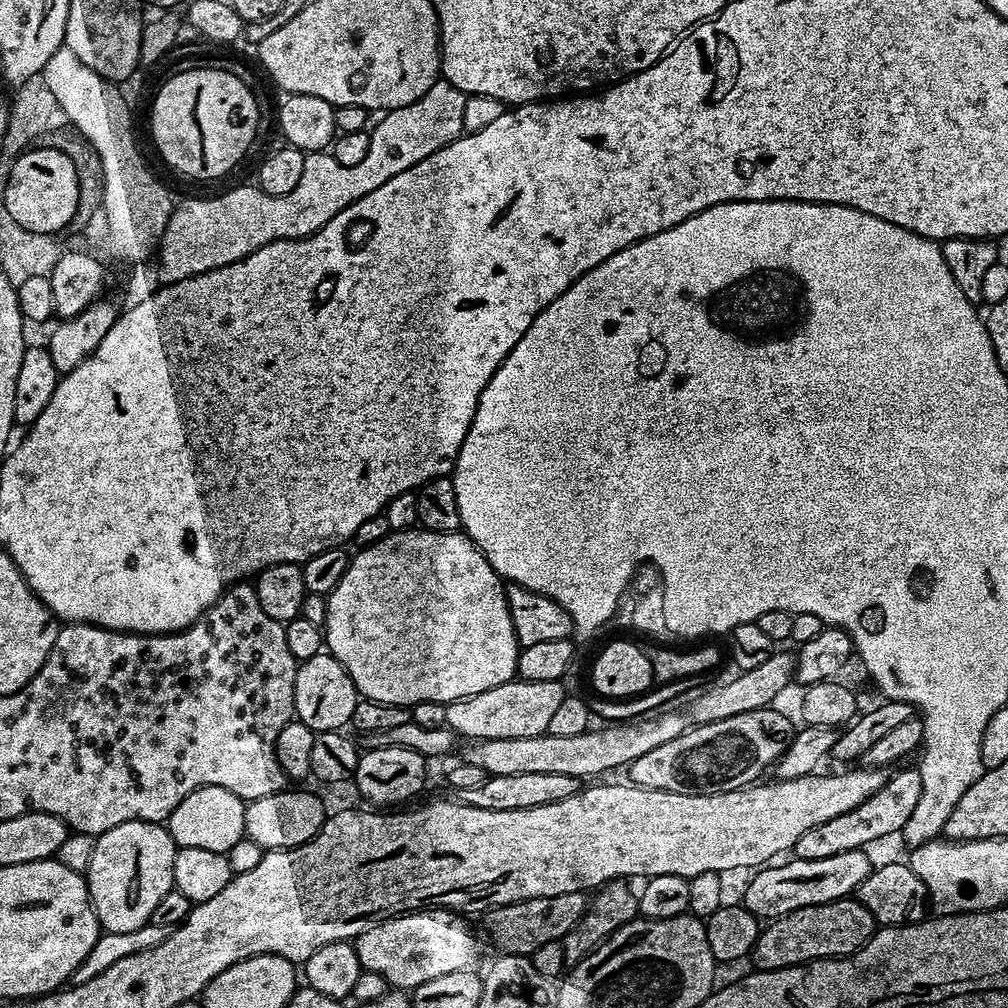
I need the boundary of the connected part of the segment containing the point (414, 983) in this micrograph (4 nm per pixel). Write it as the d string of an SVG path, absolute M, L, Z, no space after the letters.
M425 908L378 922L354 941L361 969L382 974L396 990L411 990L442 974L471 969L476 960L476 936L464 920L461 913L447 908Z

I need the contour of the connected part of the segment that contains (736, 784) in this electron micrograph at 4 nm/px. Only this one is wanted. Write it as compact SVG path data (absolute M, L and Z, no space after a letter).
M769 706L767 708L759 708L758 710L750 710L746 714L734 714L730 718L722 718L715 720L709 724L697 724L689 726L681 736L674 738L670 742L662 742L662 746L654 746L654 750L649 750L648 753L642 754L642 758L634 758L632 764L627 765L626 773L628 772L627 779L635 784L637 788L649 788L650 790L666 790L674 794L690 794L691 796L709 796L710 794L722 794L730 790L738 790L739 788L749 787L761 779L760 776L764 771L771 769L779 760L780 756L788 749L788 742L794 735L794 727L780 712L775 712L775 707Z

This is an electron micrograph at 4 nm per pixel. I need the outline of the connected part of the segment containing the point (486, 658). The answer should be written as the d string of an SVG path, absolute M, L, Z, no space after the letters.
M423 530L389 531L386 538L359 549L349 559L346 574L342 574L342 580L338 582L338 586L334 586L334 590L328 593L326 622L322 629L327 651L348 671L357 693L363 699L377 700L383 704L411 706L418 702L438 702L445 705L451 700L482 694L482 690L494 690L494 686L502 686L507 680L516 676L516 660L520 657L521 649L516 642L514 626L510 622L510 610L506 606L504 586L505 581L501 580L494 566L490 566L480 547L469 536L464 535L463 531L450 534Z

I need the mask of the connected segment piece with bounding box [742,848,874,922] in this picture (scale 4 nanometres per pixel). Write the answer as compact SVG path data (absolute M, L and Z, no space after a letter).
M859 848L846 850L846 854L834 854L834 858L788 858L785 864L776 862L761 867L751 873L752 881L744 888L742 903L761 921L771 922L806 906L818 906L851 897L873 870L874 861L868 854L865 849Z

